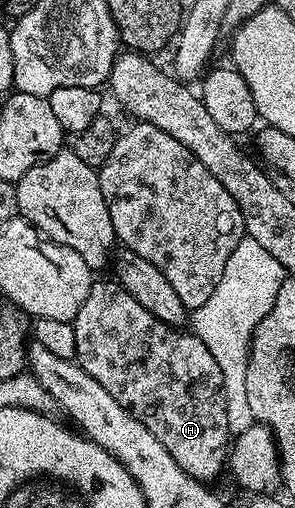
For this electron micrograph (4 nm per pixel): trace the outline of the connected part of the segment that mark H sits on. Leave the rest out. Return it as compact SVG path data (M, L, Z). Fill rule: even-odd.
M91 286L88 297L84 297L84 301L80 305L80 309L74 318L74 332L76 333L76 363L82 367L88 374L100 383L112 395L115 401L121 407L131 411L141 423L148 428L160 441L160 445L164 445L164 449L168 449L168 453L172 453L172 457L176 461L176 465L180 465L180 469L184 469L184 473L188 473L194 479L203 481L211 481L228 463L228 444L231 442L230 426L228 425L228 409L226 408L226 394L222 388L222 374L220 367L216 365L216 361L212 361L212 355L208 353L208 349L199 341L197 335L187 333L187 335L178 336L173 333L165 324L161 323L156 317L152 317L152 313L148 313L148 309L144 309L144 305L140 305L140 301L133 299L128 292L123 289L114 287L98 287Z

